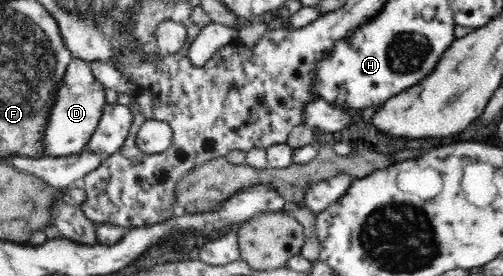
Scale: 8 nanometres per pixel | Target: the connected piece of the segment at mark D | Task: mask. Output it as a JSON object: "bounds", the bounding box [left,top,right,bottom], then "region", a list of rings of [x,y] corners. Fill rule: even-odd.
{"bounds":[40,56,106,157],"region":[[[73,56],[66,67],[60,88],[56,92],[56,100],[46,118],[46,127],[43,128],[40,140],[42,145],[40,155],[42,157],[80,155],[90,142],[90,135],[98,126],[106,104],[104,88],[92,74],[92,63]]]}

